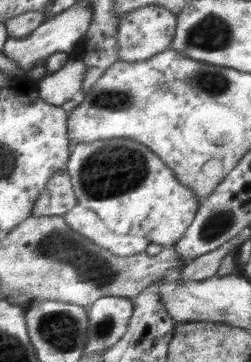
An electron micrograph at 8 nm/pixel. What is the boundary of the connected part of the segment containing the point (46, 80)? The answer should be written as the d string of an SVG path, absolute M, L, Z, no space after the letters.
M74 54L66 65L51 75L46 75L38 81L42 99L50 104L62 106L71 98L79 98L87 65L83 61L74 61Z

